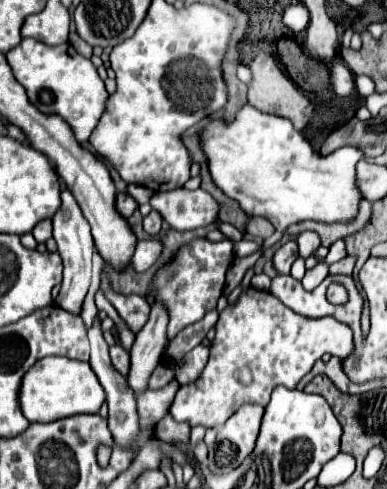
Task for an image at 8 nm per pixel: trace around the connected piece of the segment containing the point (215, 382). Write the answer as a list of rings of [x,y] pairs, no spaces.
[[[248,286],[234,304],[220,312],[210,360],[196,382],[178,388],[170,404],[170,416],[190,426],[222,426],[242,404],[266,406],[274,386],[296,388],[324,354],[346,358],[352,350],[352,330],[346,324],[334,318],[296,316],[268,290]]]

